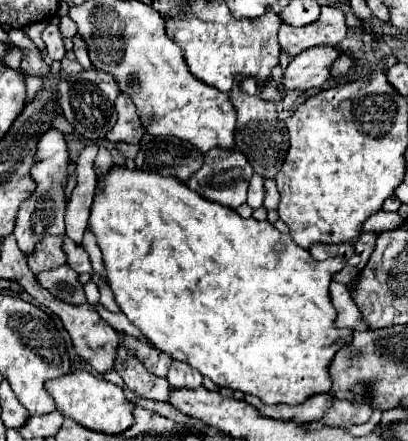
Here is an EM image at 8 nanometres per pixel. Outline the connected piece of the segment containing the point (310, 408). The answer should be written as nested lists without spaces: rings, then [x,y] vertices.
[[[317,393],[309,397],[301,405],[265,405],[261,399],[257,399],[257,409],[275,419],[295,419],[295,421],[317,421],[321,419],[331,405],[331,395],[329,393]]]

